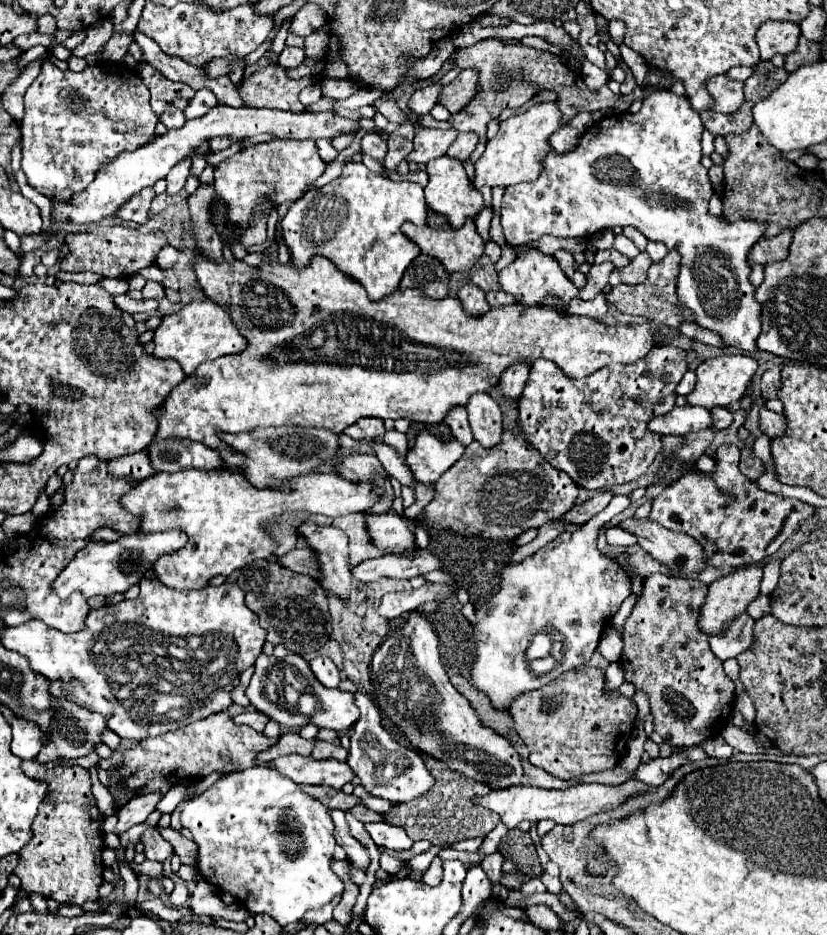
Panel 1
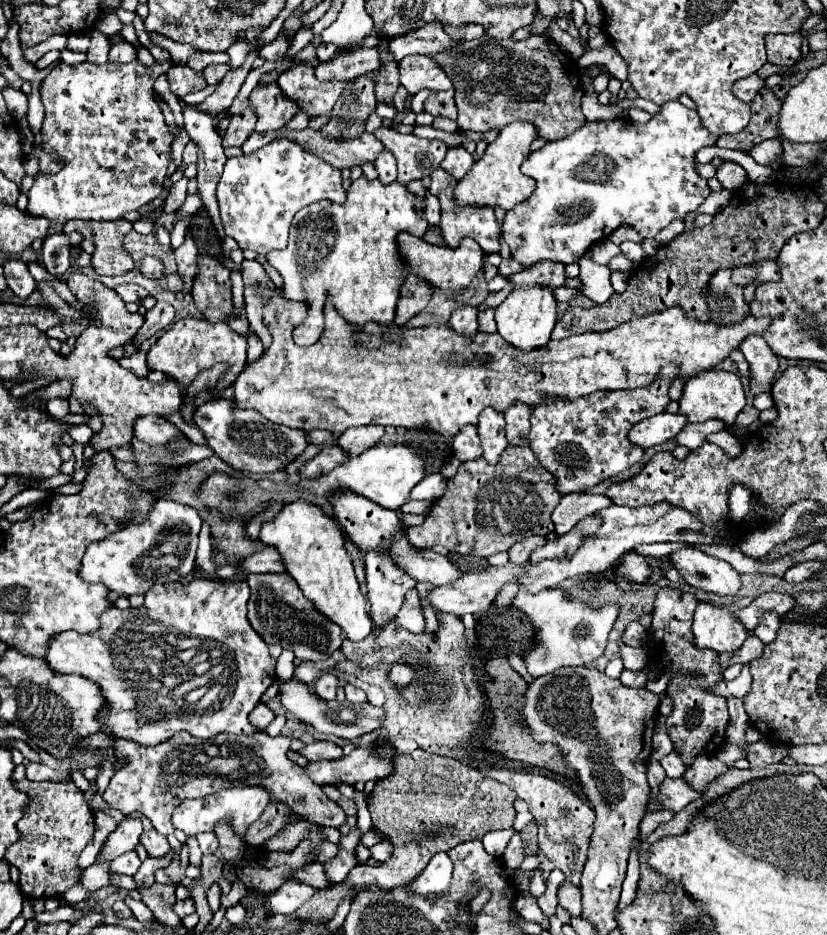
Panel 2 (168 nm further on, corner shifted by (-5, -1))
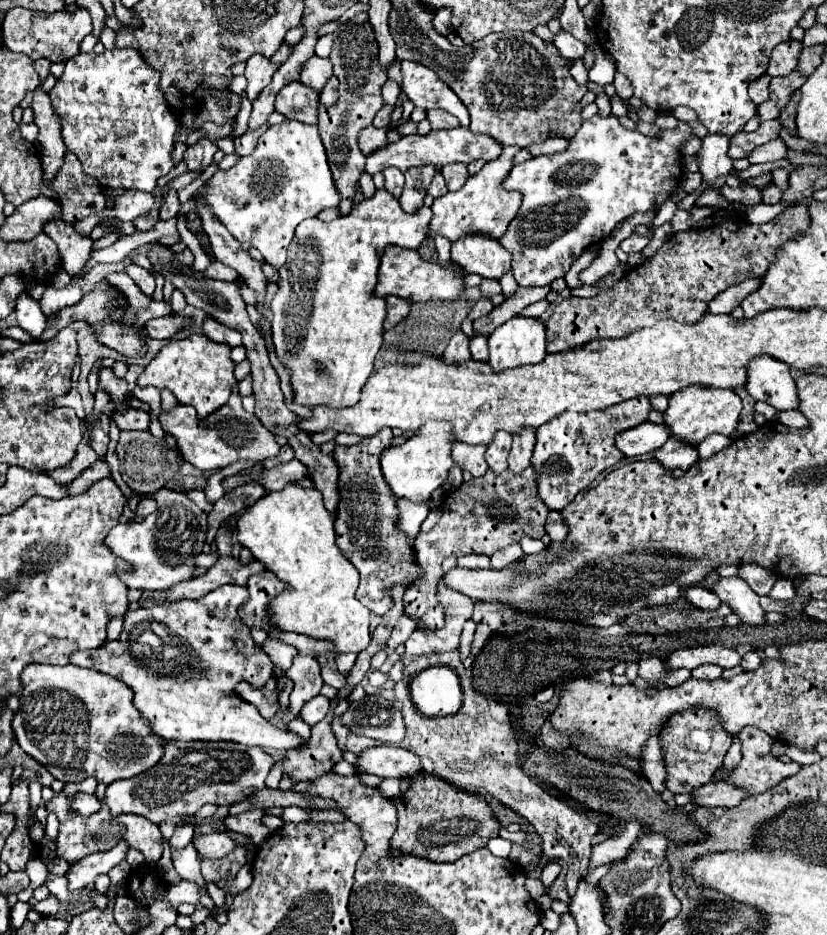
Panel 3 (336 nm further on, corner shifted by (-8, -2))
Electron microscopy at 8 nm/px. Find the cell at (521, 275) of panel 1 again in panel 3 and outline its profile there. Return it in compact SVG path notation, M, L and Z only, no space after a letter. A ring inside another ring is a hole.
M514 315L494 329L488 347L494 371L540 363L546 357L546 325L536 317Z

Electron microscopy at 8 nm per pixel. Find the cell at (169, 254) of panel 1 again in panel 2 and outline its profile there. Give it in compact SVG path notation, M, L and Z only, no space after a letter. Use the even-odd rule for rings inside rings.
M145 256L137 270L147 278L155 278L155 280L163 278L163 262L159 258L153 258L153 256Z

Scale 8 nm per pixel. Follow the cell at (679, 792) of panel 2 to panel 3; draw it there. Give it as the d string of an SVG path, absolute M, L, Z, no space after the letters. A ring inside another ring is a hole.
M710 781L702 787L696 787L692 793L692 803L694 805L702 805L702 807L734 807L738 805L746 793L738 787L734 787L732 783L724 783L724 781Z

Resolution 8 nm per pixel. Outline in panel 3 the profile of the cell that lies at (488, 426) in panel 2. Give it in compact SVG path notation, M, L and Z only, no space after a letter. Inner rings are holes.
M498 431L494 441L488 445L486 461L494 473L502 473L508 467L506 457L510 453L510 445L512 445L512 435L506 435L506 431Z

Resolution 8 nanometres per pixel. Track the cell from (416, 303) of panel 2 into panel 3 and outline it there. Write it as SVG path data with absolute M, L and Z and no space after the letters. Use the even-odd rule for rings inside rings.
M396 295L386 297L386 303L388 303L388 315L386 315L384 327L394 329L410 313L412 303L408 299L402 299L402 297L396 297Z

